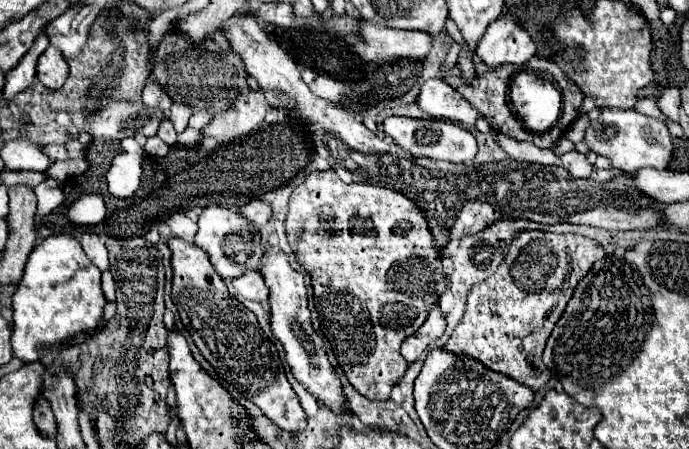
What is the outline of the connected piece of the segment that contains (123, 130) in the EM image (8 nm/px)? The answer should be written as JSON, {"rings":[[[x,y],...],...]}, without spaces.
{"rings":[[[110,101],[110,107],[92,113],[86,117],[88,121],[88,133],[92,135],[92,139],[126,139],[132,137],[136,133],[152,137],[158,131],[160,125],[160,117],[146,117],[148,107],[144,105],[130,105],[130,103],[122,103],[122,101]]]}

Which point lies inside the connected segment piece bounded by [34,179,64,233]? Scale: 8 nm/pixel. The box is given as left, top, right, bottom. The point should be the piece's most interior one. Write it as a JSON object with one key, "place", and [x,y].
{"place":[49,196]}

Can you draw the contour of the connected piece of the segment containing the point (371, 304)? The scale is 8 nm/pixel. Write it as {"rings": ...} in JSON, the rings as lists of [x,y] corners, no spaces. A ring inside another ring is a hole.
{"rings":[[[332,170],[316,171],[310,173],[306,179],[298,185],[292,195],[290,195],[290,205],[288,205],[288,217],[286,217],[286,233],[288,233],[288,243],[294,249],[294,255],[298,259],[298,263],[310,273],[312,277],[312,289],[314,289],[314,305],[318,309],[318,319],[322,323],[322,331],[324,337],[330,341],[334,355],[340,363],[340,367],[346,371],[348,381],[354,385],[354,389],[358,393],[362,393],[368,399],[388,399],[390,397],[390,389],[392,385],[404,375],[406,371],[406,361],[400,355],[400,345],[402,341],[416,333],[420,323],[424,323],[424,319],[428,317],[428,311],[432,311],[432,307],[438,305],[438,299],[444,295],[446,291],[446,273],[444,273],[444,263],[442,263],[442,255],[438,253],[438,249],[434,247],[434,239],[432,233],[428,231],[428,223],[424,219],[424,213],[420,213],[420,207],[416,207],[416,203],[412,203],[412,199],[408,199],[406,195],[394,191],[394,189],[384,189],[384,187],[372,187],[372,185],[346,185]]]}

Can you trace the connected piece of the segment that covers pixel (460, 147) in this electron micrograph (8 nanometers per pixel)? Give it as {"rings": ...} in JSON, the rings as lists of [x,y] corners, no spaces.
{"rings":[[[386,117],[384,119],[384,133],[392,137],[404,151],[416,157],[428,157],[428,159],[440,159],[448,163],[460,163],[470,165],[474,163],[474,157],[478,153],[478,145],[474,135],[454,123],[446,123],[440,119],[410,119],[410,117]]]}

